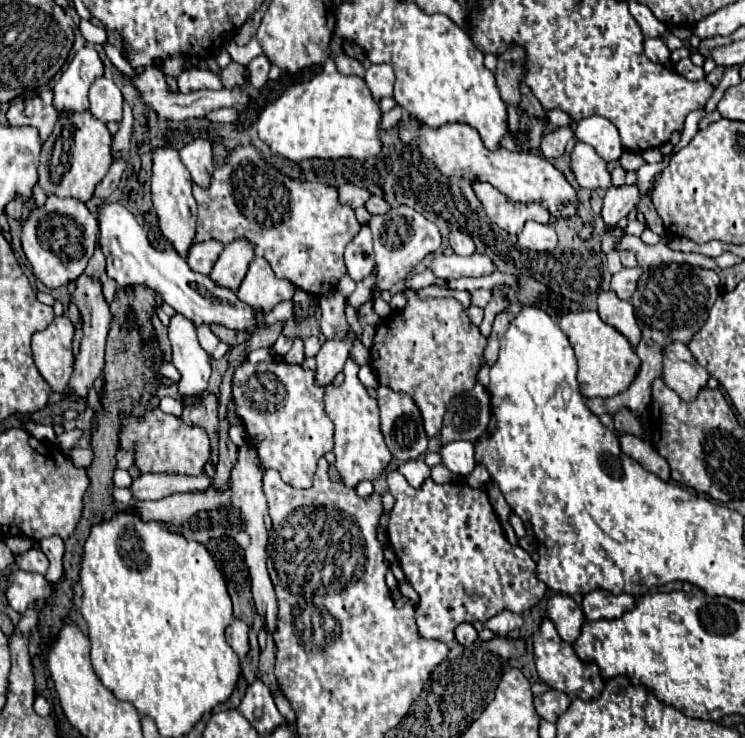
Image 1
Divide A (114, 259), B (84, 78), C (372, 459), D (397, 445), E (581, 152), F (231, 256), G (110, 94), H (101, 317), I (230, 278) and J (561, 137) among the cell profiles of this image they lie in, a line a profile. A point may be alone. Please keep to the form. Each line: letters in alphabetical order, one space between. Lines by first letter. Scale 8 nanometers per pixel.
A
B
C
D
E
F I
G
H
J

